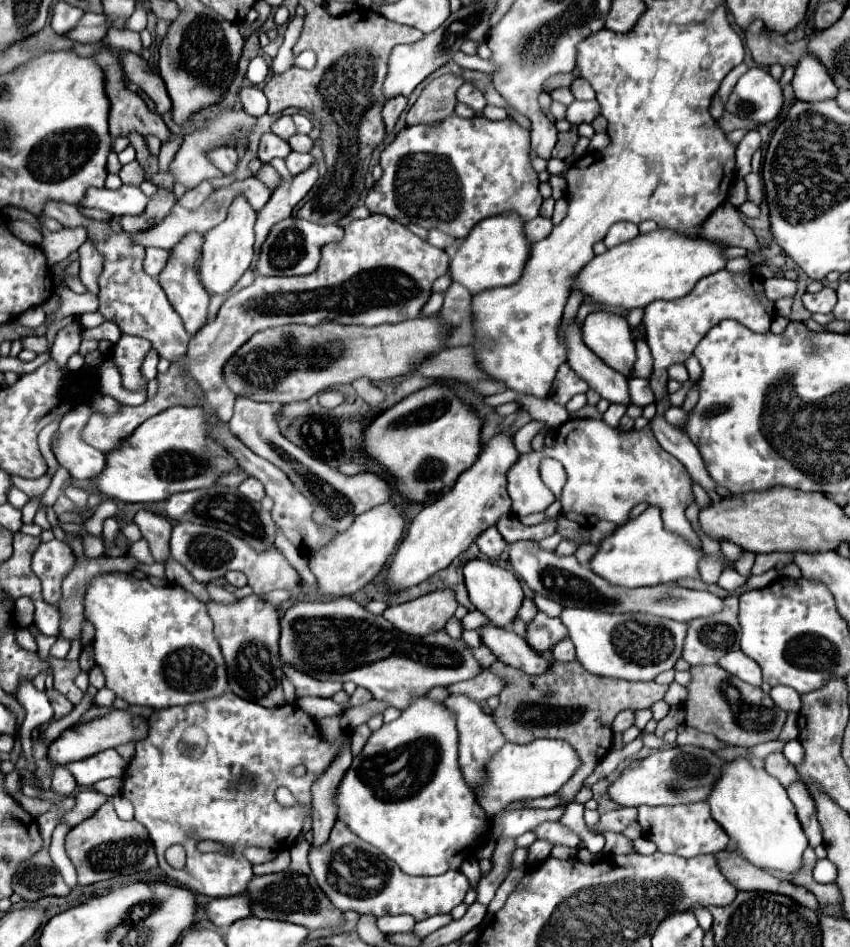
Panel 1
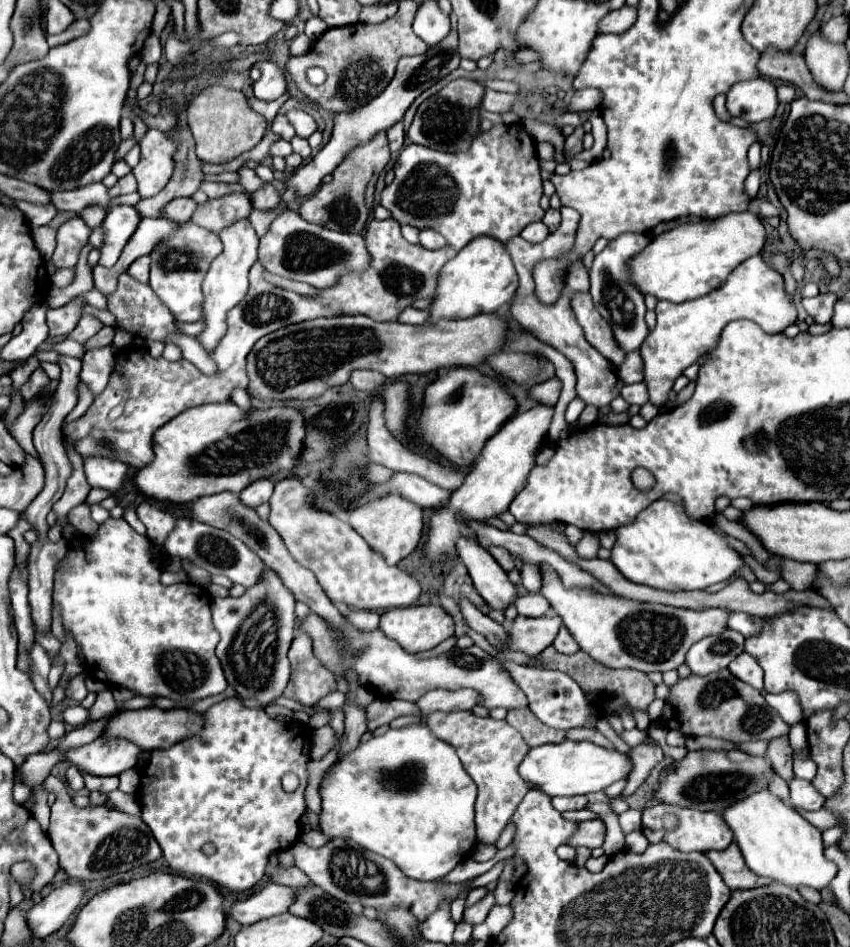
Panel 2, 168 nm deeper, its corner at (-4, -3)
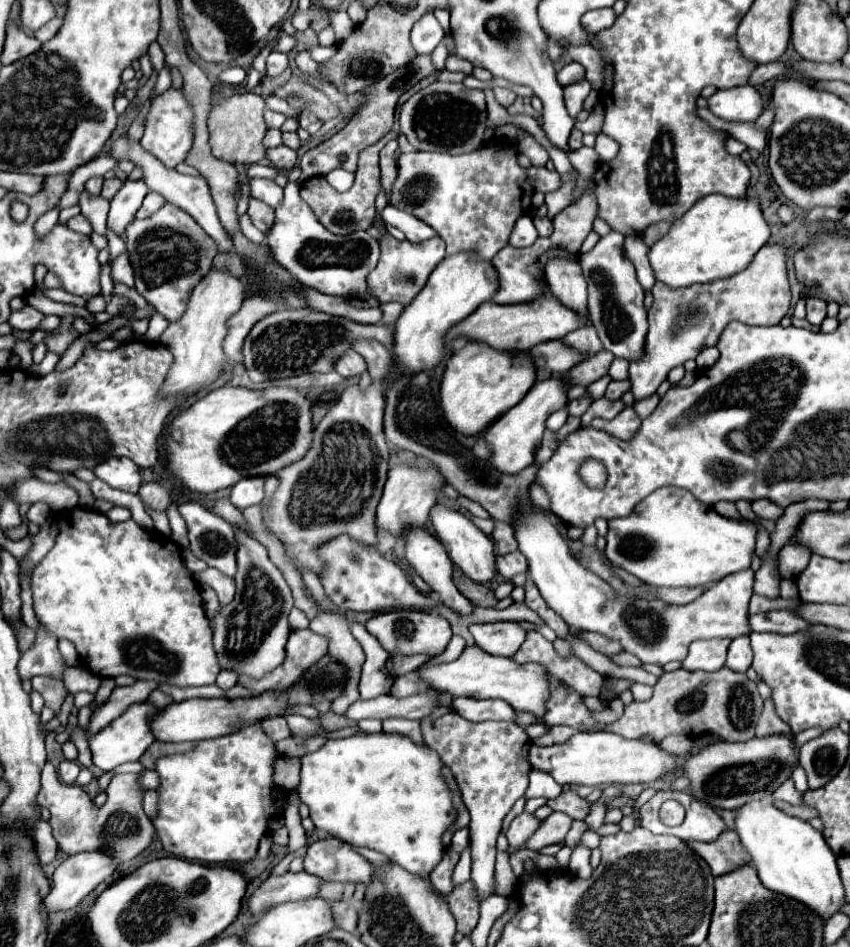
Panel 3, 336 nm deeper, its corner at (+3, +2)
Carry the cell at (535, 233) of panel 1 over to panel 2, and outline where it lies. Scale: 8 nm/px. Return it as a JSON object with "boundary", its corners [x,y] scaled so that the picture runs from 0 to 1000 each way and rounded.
{"boundary":[[[629,234],[629,237],[622,237],[620,241],[615,241],[613,249],[620,253],[620,256],[639,256],[644,249],[646,249],[646,241],[639,237],[639,234]]]}

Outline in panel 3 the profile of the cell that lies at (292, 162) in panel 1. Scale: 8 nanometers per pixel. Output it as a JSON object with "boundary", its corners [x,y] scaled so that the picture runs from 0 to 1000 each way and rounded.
{"boundary":[[[329,153],[329,155],[315,157],[313,159],[313,168],[318,168],[320,174],[332,178],[332,181],[341,181],[348,174],[348,159],[336,155],[336,153]]]}

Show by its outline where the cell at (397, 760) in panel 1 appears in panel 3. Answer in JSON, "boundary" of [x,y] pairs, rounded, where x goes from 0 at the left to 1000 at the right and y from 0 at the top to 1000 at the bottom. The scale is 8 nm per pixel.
{"boundary":[[[438,774],[416,776],[407,780],[386,780],[374,793],[355,799],[353,812],[353,846],[365,852],[365,865],[372,875],[379,875],[412,892],[433,894],[452,901],[461,911],[480,918],[482,922],[506,924],[522,901],[518,882],[536,865],[529,835],[518,818],[522,806],[513,799],[513,793],[492,789],[482,778],[468,774]]]}

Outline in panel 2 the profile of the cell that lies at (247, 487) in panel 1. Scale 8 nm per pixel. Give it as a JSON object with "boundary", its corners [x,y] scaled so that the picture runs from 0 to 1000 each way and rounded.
{"boundary":[[[307,505],[307,507],[295,509],[295,511],[281,522],[281,526],[286,526],[286,530],[288,530],[291,534],[300,534],[300,536],[302,536],[305,532],[316,530],[319,522],[321,522],[321,509],[314,507],[314,505]]]}

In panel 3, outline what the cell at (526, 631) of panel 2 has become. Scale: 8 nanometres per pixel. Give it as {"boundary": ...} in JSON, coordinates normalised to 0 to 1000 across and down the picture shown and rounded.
{"boundary":[[[572,658],[572,660],[555,660],[553,668],[565,685],[581,692],[598,692],[602,694],[612,681],[616,679],[619,666],[609,658]]]}

